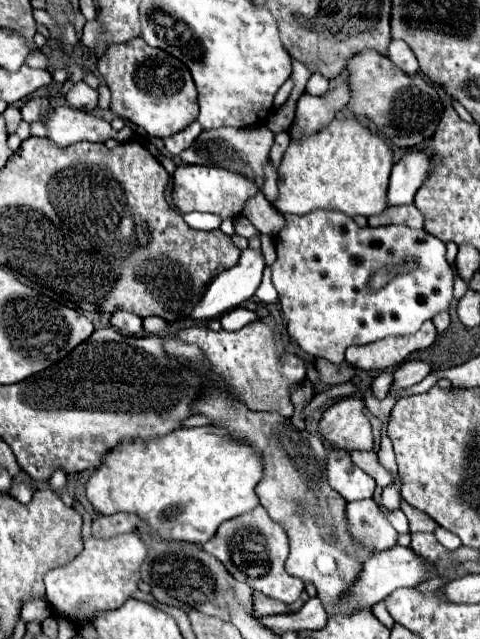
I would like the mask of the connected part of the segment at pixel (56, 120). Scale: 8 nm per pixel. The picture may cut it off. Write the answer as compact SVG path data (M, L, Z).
M57 106L45 118L43 124L47 128L47 138L55 142L55 146L71 146L77 142L105 142L107 138L115 138L125 142L133 136L133 130L125 126L123 130L113 130L109 122L103 118L91 116L89 112L75 110L71 106Z

